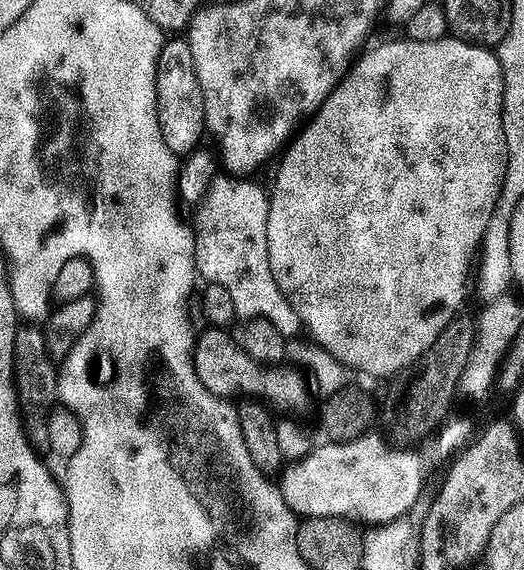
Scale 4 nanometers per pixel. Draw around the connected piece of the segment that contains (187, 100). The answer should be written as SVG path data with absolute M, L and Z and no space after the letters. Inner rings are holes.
M169 37L158 56L156 107L164 139L176 155L187 156L201 145L200 137L205 137L206 134L202 88L194 72L194 56L190 52L190 44L183 37Z

